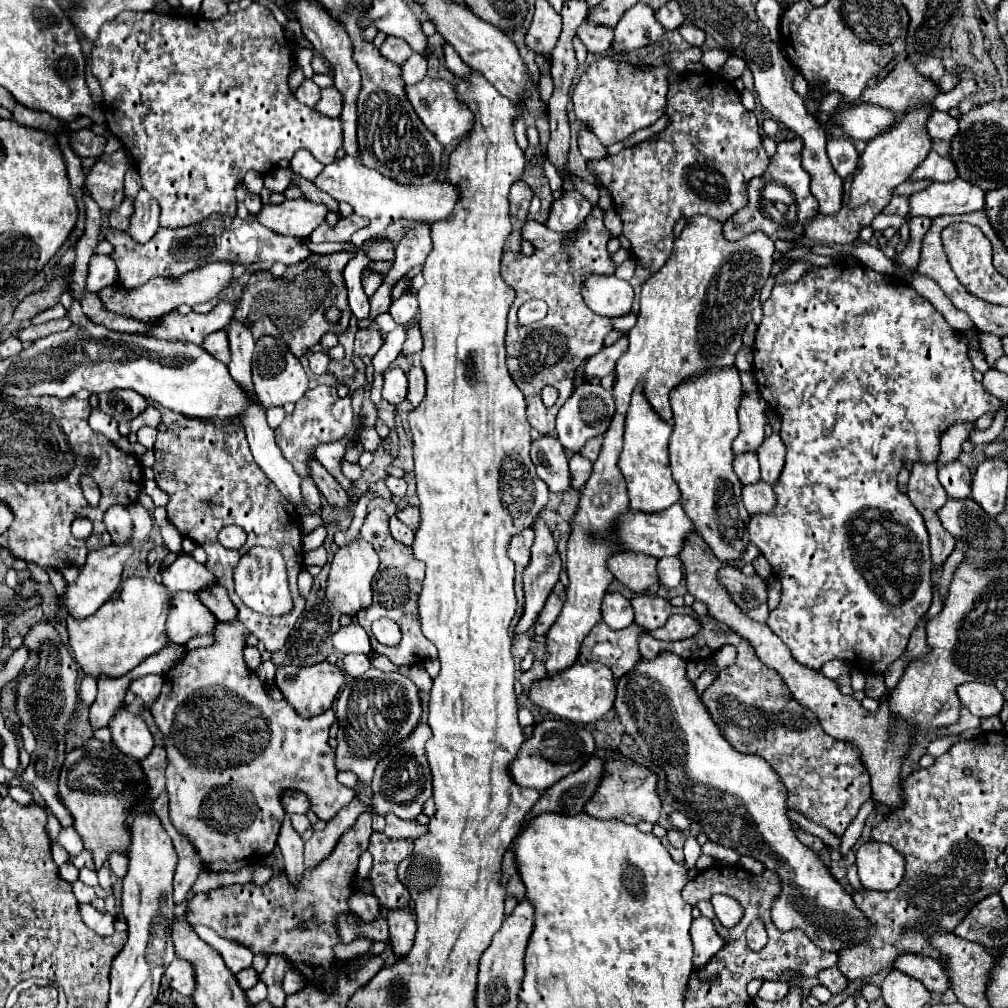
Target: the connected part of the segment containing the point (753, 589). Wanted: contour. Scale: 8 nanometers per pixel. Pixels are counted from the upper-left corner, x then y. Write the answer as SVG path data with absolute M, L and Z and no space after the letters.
M724 565L718 569L718 581L742 611L766 603L766 583L758 575L748 577L740 569Z

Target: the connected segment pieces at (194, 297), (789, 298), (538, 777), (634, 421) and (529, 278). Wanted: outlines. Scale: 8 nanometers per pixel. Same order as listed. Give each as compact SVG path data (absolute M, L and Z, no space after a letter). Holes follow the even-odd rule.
M210 263L204 267L198 267L186 275L180 277L154 277L148 283L134 287L134 289L126 289L122 285L110 285L102 291L98 291L98 297L104 305L104 309L118 313L122 317L128 319L136 319L136 321L150 321L156 317L166 315L172 309L178 309L182 303L186 305L196 305L196 303L204 303L214 299L222 289L226 289L232 281L232 265L230 263Z
M848 265L814 267L798 283L776 285L770 299L764 301L762 309L764 317L758 325L756 341L752 347L754 377L760 395L776 413L780 413L780 437L786 445L786 463L776 485L772 487L776 495L776 507L770 513L754 515L748 525L750 541L762 551L782 583L782 601L778 609L770 611L768 627L786 643L792 657L800 665L806 665L810 669L820 669L826 661L842 659L858 671L884 673L886 667L906 651L912 631L932 605L932 563L928 533L918 509L910 503L908 495L900 493L896 487L896 475L902 469L902 459L908 459L912 463L936 459L940 451L940 437L950 425L958 421L976 421L988 411L996 413L1000 409L1000 399L988 395L982 383L974 381L968 347L960 341L960 333L952 329L926 299L922 299L916 291L912 291L910 285L902 283L894 275L876 273L864 265L856 265L854 269Z
M548 719L534 725L532 737L528 737L518 749L516 759L510 763L510 779L520 787L544 791L562 777L578 771L594 755L594 737L578 723L564 719Z
M638 385L632 393L632 401L626 413L626 427L624 427L624 449L618 459L618 467L626 479L630 509L636 511L662 511L674 505L680 499L680 489L672 479L670 463L668 463L668 437L672 427L654 413L652 405L644 397L642 387Z
M594 207L590 215L574 233L554 233L546 225L528 219L524 223L522 236L535 246L534 255L504 253L502 257L502 279L516 291L516 301L508 313L508 371L524 393L528 423L542 435L554 431L554 419L564 401L572 395L576 369L590 357L604 349L604 339L612 331L608 317L596 315L588 309L580 295L580 285L590 273L614 273L616 265L606 251L606 243L612 237L604 227L602 209ZM528 299L544 299L548 303L548 317L528 327L522 327L516 319L518 307ZM552 385L558 389L558 401L552 407L544 407L540 391Z

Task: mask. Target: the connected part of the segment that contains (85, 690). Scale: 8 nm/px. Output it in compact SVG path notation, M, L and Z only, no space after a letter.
M88 677L82 679L80 683L80 701L84 705L92 705L94 703L94 697L96 697L96 681L88 681Z

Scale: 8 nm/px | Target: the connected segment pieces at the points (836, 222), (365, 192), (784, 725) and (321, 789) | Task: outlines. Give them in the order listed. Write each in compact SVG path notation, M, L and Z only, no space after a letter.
M926 105L918 111L908 111L904 117L900 117L898 125L890 129L888 133L882 133L882 137L874 137L866 145L866 149L860 153L858 169L844 179L844 197L842 197L842 209L834 215L822 215L816 213L810 221L806 221L802 235L812 241L826 241L826 243L852 243L858 239L858 233L862 227L870 225L872 219L890 203L892 191L896 185L904 183L910 173L926 159L932 139L926 133L926 117L930 115L932 107Z
M344 157L340 161L334 161L322 169L322 173L314 179L314 185L320 191L326 191L330 197L336 201L346 201L352 205L354 213L360 217L366 217L370 221L364 231L356 231L350 241L358 247L364 245L364 241L378 237L384 233L384 229L398 219L408 219L408 221L440 221L446 219L456 201L456 189L452 185L442 183L430 183L430 185L400 185L392 181L390 177L380 175L374 169L368 169L366 165L360 163L358 157Z
M636 595L630 601L636 623L646 629L664 627L672 613L686 613L702 621L702 633L686 641L658 641L650 635L640 637L642 659L656 659L660 653L668 651L684 661L704 661L718 653L724 645L736 647L736 663L722 669L716 681L702 693L702 701L708 707L714 723L720 727L724 739L742 753L752 753L764 757L772 769L778 773L780 783L786 787L786 805L808 817L814 823L822 823L836 837L842 837L850 821L856 817L858 809L870 799L870 777L858 757L856 749L850 749L844 741L828 737L818 719L804 709L792 697L784 679L770 667L766 667L754 653L748 639L738 635L732 627L706 615L700 617L692 607L674 607L664 597Z
M238 619L228 621L228 623L218 621L212 635L214 635L214 647L188 651L186 657L178 665L174 665L170 669L170 673L164 675L164 685L162 685L164 689L162 689L160 697L156 699L156 703L152 705L152 717L154 717L158 729L164 735L164 749L166 749L166 763L168 763L166 765L166 787L168 787L168 793L170 793L170 821L172 821L172 825L182 835L186 835L190 839L190 843L196 847L202 863L206 865L206 869L210 869L210 871L222 871L222 869L238 871L238 869L242 869L246 865L252 865L252 863L260 861L262 857L266 857L276 847L278 831L280 831L280 825L282 825L282 819L284 819L284 809L282 809L282 803L280 803L280 795L282 795L284 789L302 791L310 799L312 811L322 821L330 821L340 807L348 805L350 799L354 797L354 789L344 787L344 785L340 785L336 781L336 773L338 771L334 767L334 749L328 745L328 729L330 729L330 725L336 719L334 713L326 711L322 715L316 715L316 717L310 717L310 719L302 719L302 717L298 717L298 713L294 711L294 707L290 703L274 701L268 695L266 685L262 685L258 675L252 669L248 669L246 663L244 663L244 653L242 651L246 647L248 629Z

